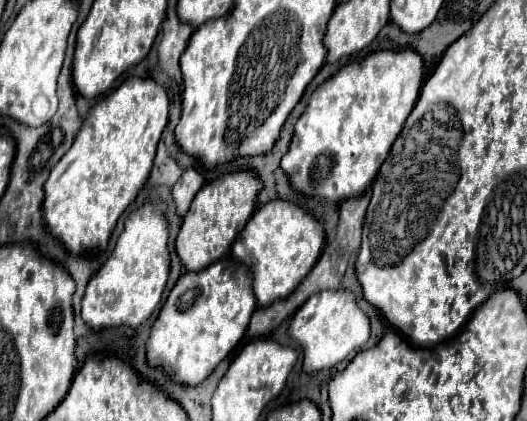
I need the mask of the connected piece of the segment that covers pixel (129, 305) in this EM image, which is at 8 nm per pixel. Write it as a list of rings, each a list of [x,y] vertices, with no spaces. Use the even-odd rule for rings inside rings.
[[[149,201],[145,205],[141,205],[139,209],[131,211],[129,217],[125,219],[125,227],[123,233],[119,235],[115,249],[111,253],[111,257],[105,261],[105,265],[93,275],[93,279],[89,281],[85,295],[83,295],[83,321],[95,329],[101,327],[119,327],[119,325],[127,325],[127,327],[139,327],[159,305],[165,283],[169,279],[169,271],[171,271],[171,257],[167,251],[167,241],[169,241],[169,225],[165,219],[167,207],[163,201]],[[107,299],[115,299],[113,305],[105,305]]]

